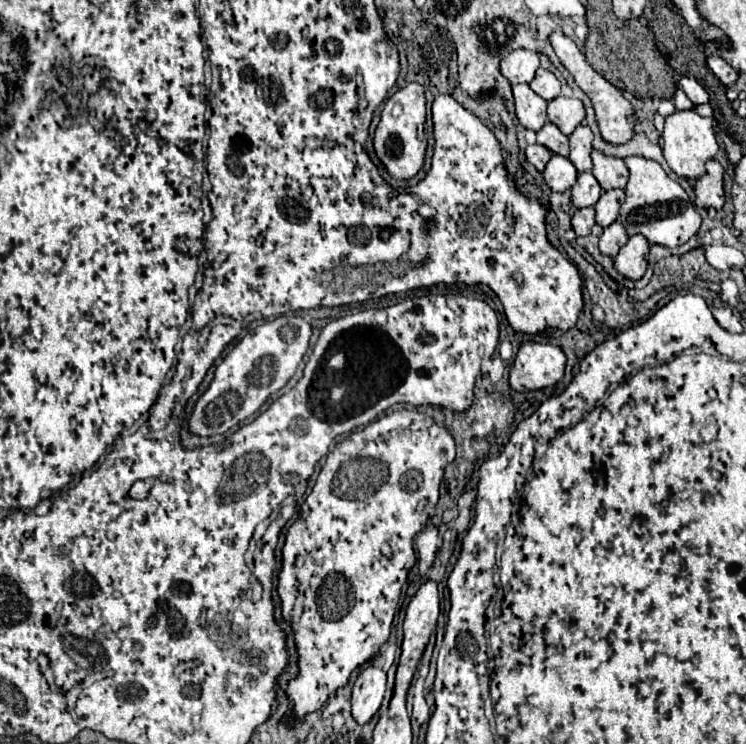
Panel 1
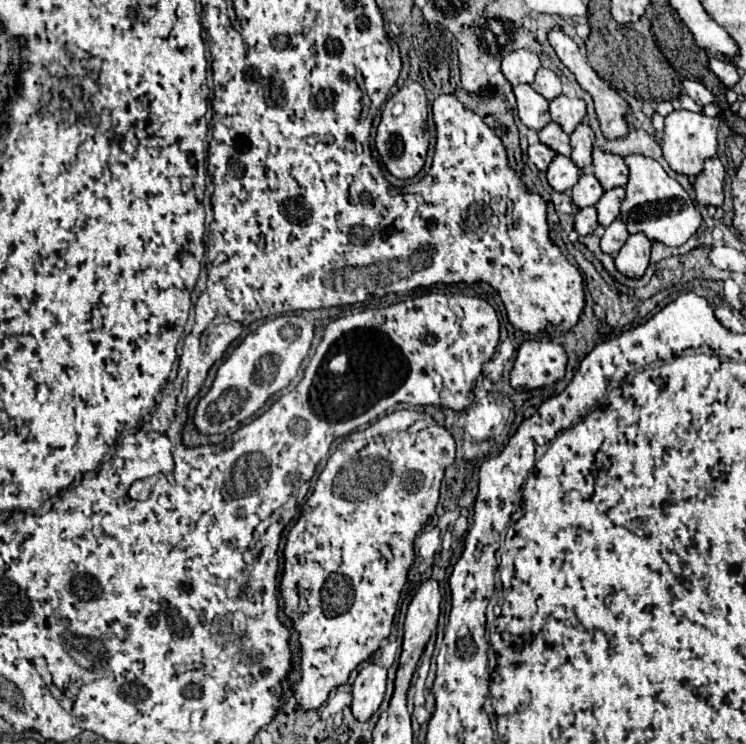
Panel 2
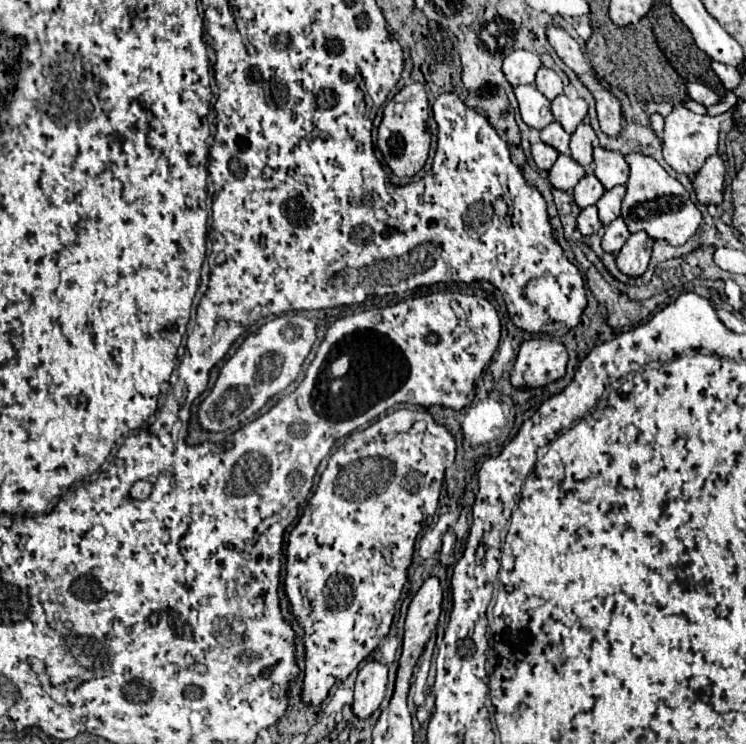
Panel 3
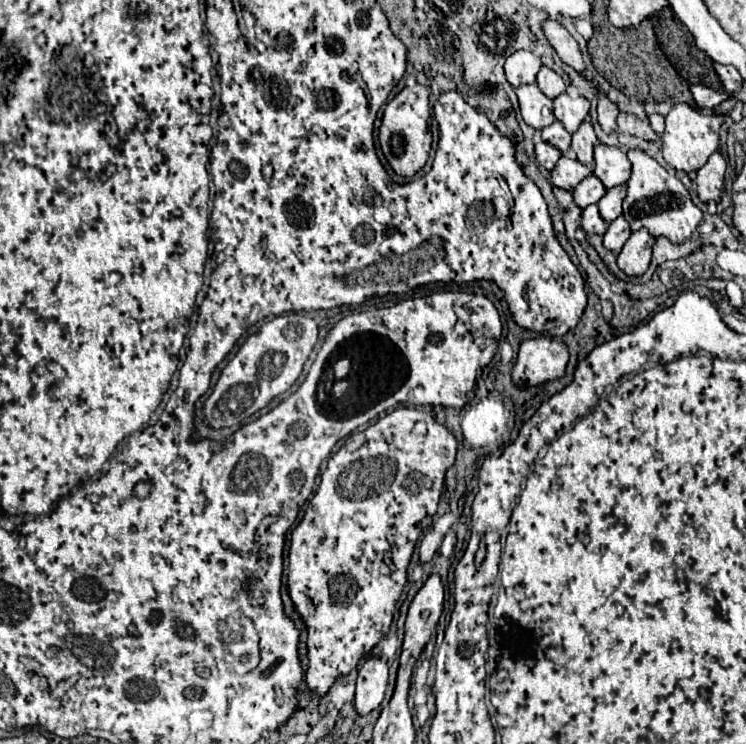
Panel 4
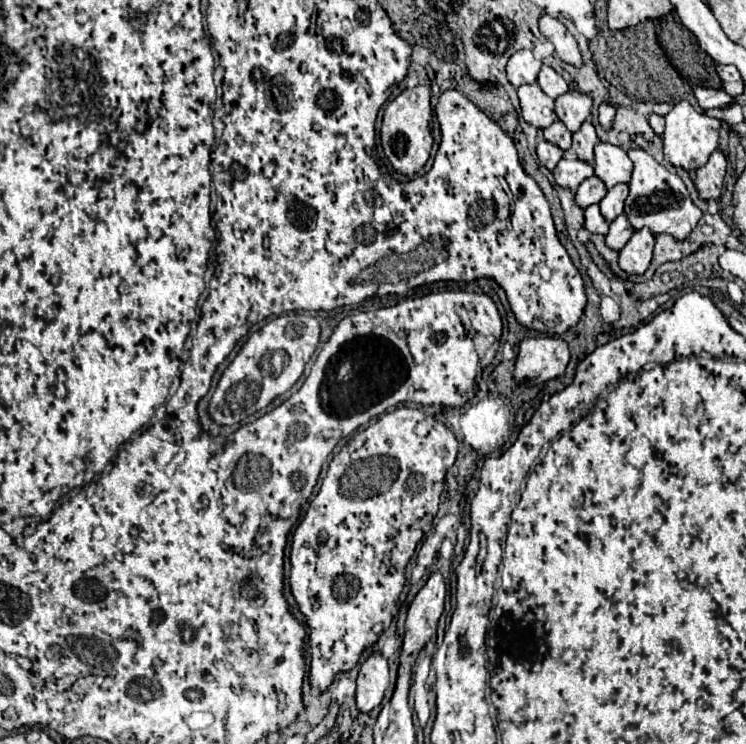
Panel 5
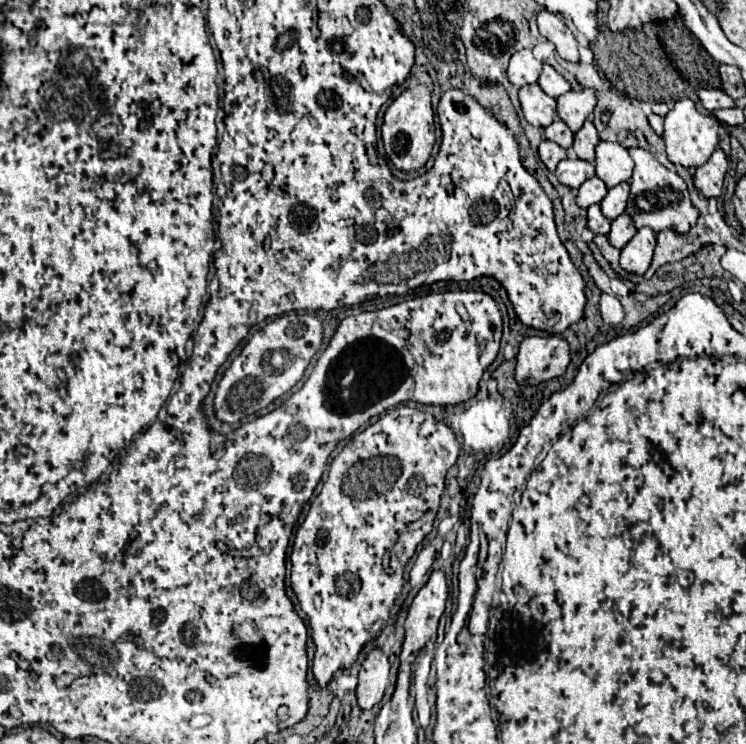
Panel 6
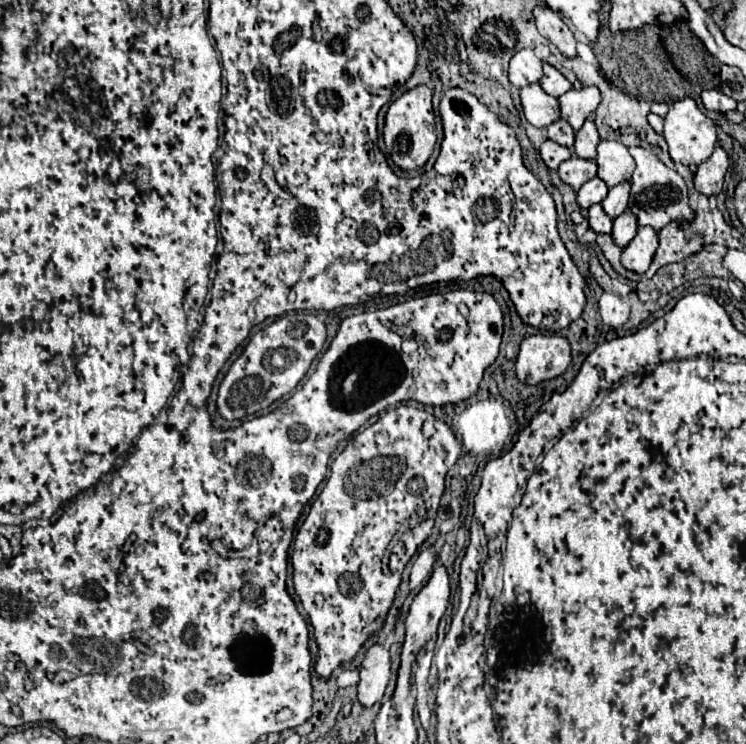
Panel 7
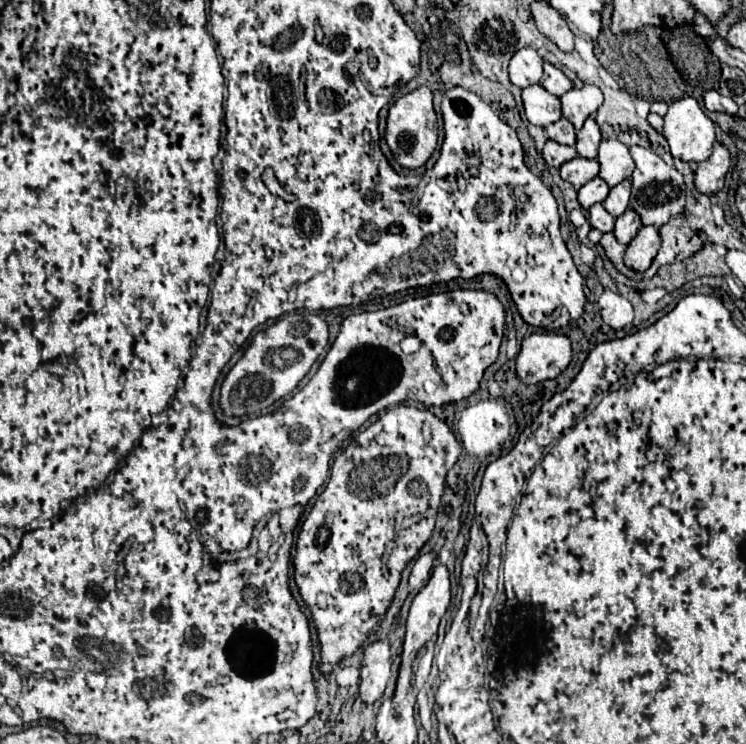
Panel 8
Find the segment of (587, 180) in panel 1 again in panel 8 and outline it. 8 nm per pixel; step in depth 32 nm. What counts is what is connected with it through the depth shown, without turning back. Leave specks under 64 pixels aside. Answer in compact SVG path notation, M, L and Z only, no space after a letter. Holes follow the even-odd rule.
M592 178L590 182L586 182L580 190L578 190L578 202L582 208L590 208L596 202L604 202L604 198L608 196L608 184L604 184L602 178Z

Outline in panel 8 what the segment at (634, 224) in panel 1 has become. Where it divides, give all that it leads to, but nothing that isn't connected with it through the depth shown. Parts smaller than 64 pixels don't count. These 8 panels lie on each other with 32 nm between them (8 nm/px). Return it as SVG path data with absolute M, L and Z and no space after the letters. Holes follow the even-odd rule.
M630 146L630 154L636 162L636 170L632 174L632 198L630 206L640 216L640 222L646 226L662 228L672 216L682 214L686 208L686 186L682 174L668 166L660 156L642 146Z

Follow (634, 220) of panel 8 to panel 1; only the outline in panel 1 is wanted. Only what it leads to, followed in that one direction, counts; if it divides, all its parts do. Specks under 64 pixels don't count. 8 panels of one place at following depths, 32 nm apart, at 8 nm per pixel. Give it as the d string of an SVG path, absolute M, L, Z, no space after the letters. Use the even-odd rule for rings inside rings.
M616 220L600 236L600 252L614 258L618 254L618 250L626 244L626 240L628 240L628 236L624 232L624 226Z

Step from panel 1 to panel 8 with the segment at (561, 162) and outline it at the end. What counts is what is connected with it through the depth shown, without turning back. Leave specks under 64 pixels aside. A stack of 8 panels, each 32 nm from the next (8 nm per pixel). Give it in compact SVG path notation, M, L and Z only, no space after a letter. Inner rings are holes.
M578 156L578 158L572 158L560 166L560 176L562 176L562 180L570 182L578 190L588 180L598 176L598 168L600 166L596 164L596 160L584 160Z

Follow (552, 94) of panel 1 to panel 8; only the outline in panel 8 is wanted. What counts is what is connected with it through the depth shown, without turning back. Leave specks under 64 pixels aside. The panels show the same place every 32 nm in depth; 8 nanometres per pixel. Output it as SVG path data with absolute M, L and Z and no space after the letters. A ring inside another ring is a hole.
M544 62L544 76L542 76L540 84L554 96L562 96L564 92L574 88L574 84L564 76L562 70L558 70L556 66L552 66L548 62Z

